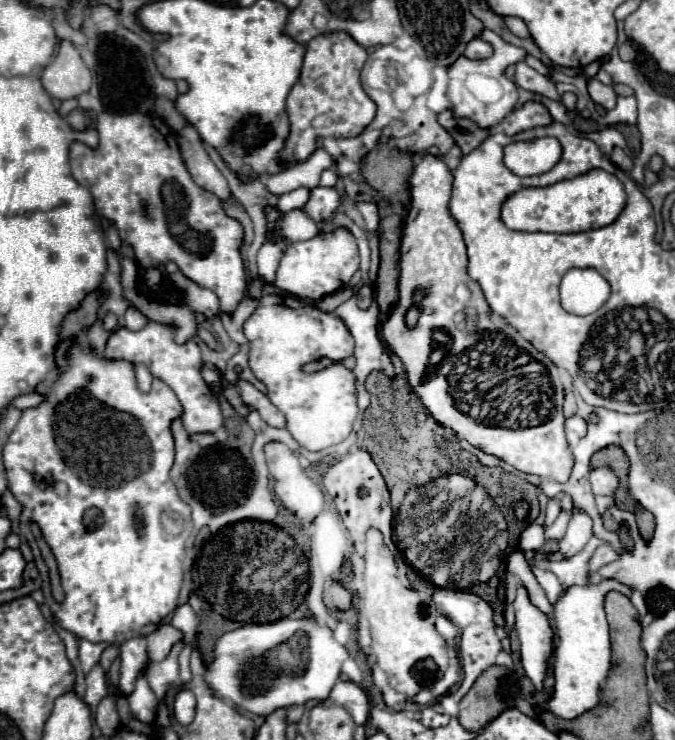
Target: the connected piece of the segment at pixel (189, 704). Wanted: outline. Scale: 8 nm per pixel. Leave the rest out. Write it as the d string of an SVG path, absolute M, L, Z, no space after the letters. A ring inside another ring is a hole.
M182 690L176 694L174 716L182 724L194 720L194 694L190 694L190 690Z

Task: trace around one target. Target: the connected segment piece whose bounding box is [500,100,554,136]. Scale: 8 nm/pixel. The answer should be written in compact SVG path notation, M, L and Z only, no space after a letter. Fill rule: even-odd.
M528 100L526 104L514 108L500 124L500 130L506 136L514 136L518 132L536 128L536 126L550 126L554 120L548 112L548 108L542 102L536 100Z

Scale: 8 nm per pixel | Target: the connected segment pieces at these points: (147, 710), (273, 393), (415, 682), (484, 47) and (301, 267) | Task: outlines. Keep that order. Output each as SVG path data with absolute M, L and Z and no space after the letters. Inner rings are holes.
M140 670L138 678L136 678L136 688L128 696L128 704L130 704L134 718L138 718L142 722L152 722L154 708L158 706L158 700L146 682L146 670Z
M288 298L286 302L290 300L292 308L286 304L258 304L246 320L244 334L250 342L250 368L254 376L266 384L270 402L284 412L288 432L300 446L318 452L346 440L358 416L354 392L356 380L342 364L344 358L352 356L354 338L340 318L298 302L296 298ZM322 358L332 360L332 364L314 374L302 370L304 364Z
M374 530L374 536L372 532L368 532L364 562L366 594L362 600L362 612L370 624L372 652L378 666L386 672L388 684L396 692L412 698L420 690L430 688L448 670L448 646L444 638L434 630L436 608L430 602L422 604L416 590L404 588L400 584L400 580L396 578L394 556L382 542L382 534L378 534L378 530Z
M480 38L470 40L464 50L464 56L470 60L484 60L484 58L490 58L490 54L492 54L492 46Z
M336 228L334 232L320 230L312 240L290 244L278 264L276 288L294 294L302 300L320 300L336 290L342 290L354 272L358 270L360 258L356 248L356 238L348 228Z

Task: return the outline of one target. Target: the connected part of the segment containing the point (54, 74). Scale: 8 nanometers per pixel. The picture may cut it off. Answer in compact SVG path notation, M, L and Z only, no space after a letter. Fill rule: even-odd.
M62 42L56 58L44 68L42 86L52 98L58 100L70 100L88 92L90 70L70 42Z

